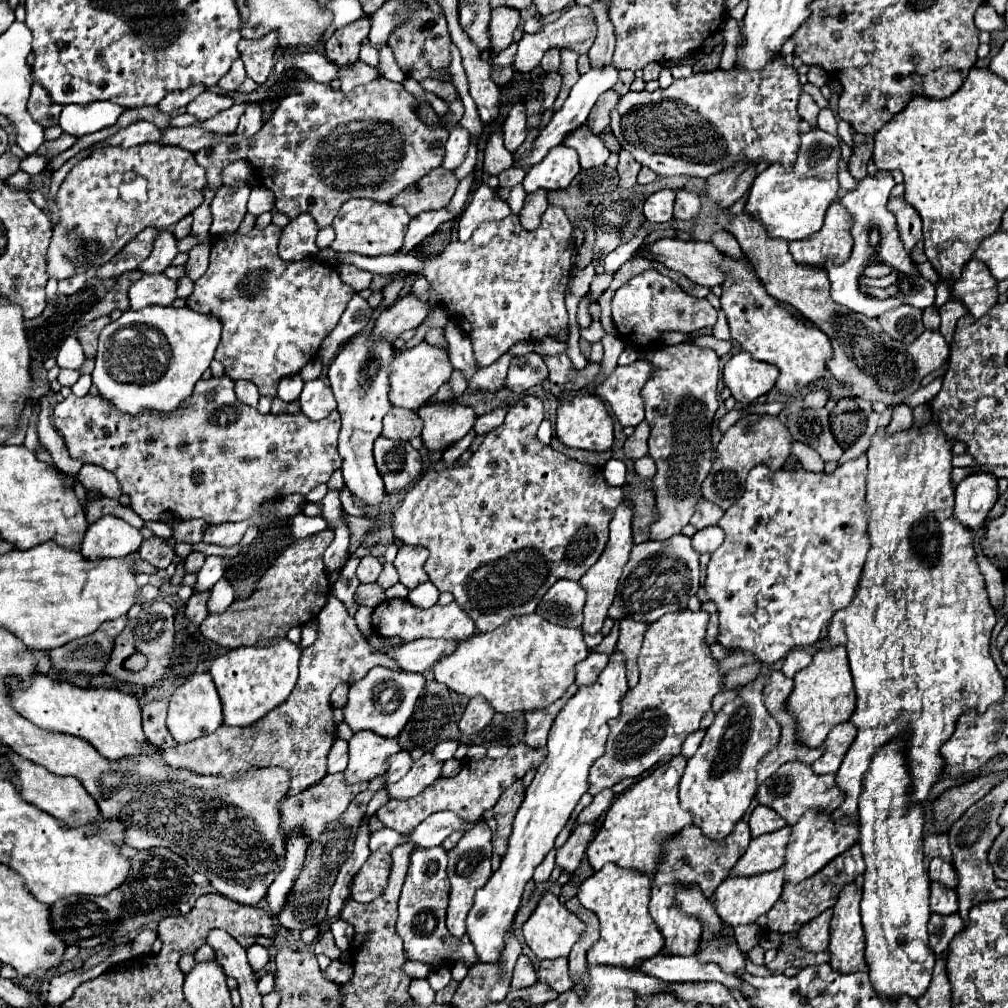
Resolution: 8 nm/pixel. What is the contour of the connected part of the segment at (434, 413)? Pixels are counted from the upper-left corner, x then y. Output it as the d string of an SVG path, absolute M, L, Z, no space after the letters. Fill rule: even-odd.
M425 404L417 414L423 420L423 444L431 452L457 444L473 428L475 420L475 412L463 404Z

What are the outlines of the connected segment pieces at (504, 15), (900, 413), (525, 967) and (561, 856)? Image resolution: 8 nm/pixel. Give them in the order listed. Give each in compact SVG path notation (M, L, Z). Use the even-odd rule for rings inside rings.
M495 8L491 12L489 22L489 38L491 38L491 52L497 54L505 50L513 42L513 32L519 24L519 12L513 8Z
M899 404L899 406L893 408L887 432L893 434L893 432L899 432L899 430L907 430L911 424L913 424L913 410L907 404Z
M521 956L515 964L515 970L513 970L513 980L511 980L511 988L527 988L531 984L537 982L537 972L531 964L531 960L527 956Z
M595 824L575 826L569 840L557 850L557 866L573 872L581 864L581 858L589 846L589 840L593 840L593 834L595 834Z

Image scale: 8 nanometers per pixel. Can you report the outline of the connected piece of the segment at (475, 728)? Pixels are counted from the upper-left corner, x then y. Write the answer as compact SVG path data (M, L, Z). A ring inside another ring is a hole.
M473 696L459 722L459 728L463 734L461 742L471 744L471 736L475 736L479 730L483 730L491 722L493 714L495 714L495 710L489 706L489 702L483 696Z

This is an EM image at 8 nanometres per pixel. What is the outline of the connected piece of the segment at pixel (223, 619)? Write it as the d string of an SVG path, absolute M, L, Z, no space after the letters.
M331 528L295 540L273 566L257 582L255 592L247 600L235 600L225 612L209 614L201 632L211 642L225 648L263 646L271 638L283 638L291 626L309 622L319 614L327 602L327 570L323 564L323 550L331 544Z

